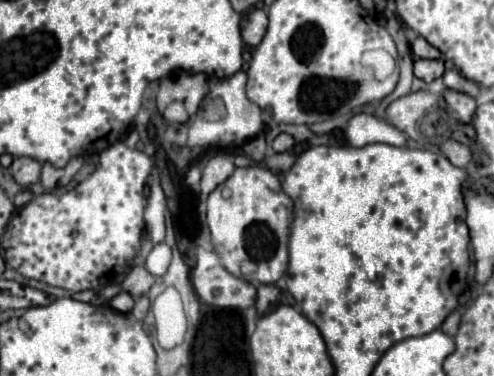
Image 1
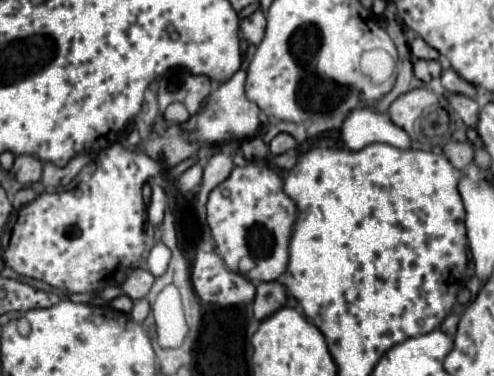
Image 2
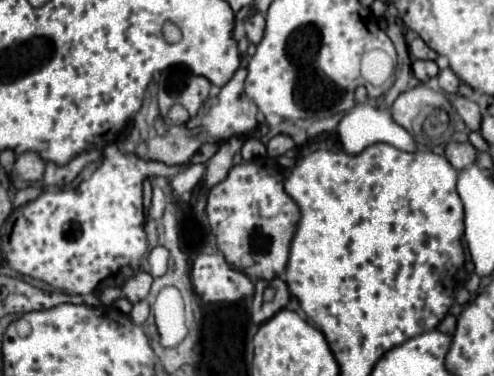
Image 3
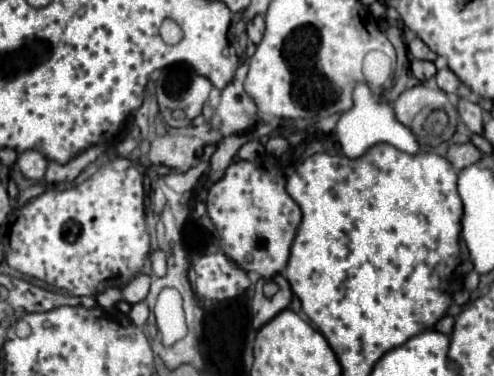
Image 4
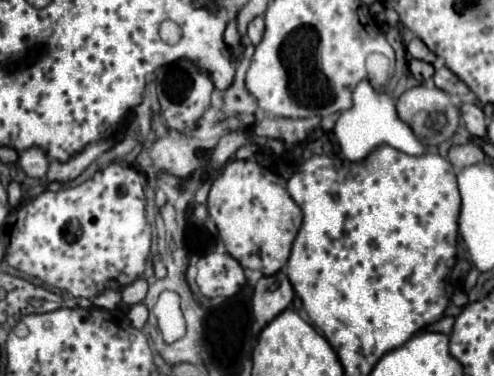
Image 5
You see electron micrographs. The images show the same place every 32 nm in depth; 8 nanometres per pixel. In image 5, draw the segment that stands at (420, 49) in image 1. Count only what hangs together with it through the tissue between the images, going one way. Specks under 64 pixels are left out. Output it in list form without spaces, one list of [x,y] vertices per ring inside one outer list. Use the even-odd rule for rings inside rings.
[[[414,38],[414,40],[406,46],[406,50],[408,50],[408,54],[410,54],[412,58],[424,60],[424,62],[434,62],[434,60],[436,60],[436,54],[430,52],[428,46],[426,46],[420,38]]]

